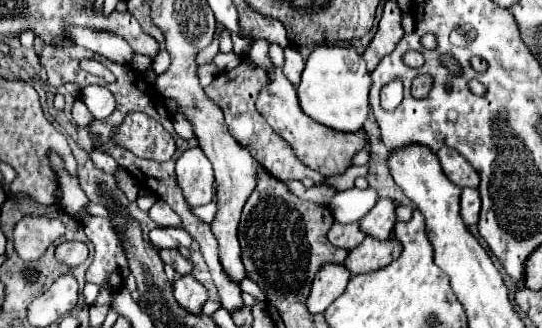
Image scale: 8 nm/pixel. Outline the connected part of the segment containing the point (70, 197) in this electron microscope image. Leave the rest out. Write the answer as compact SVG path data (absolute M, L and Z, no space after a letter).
M50 152L49 155L52 168L57 172L59 184L63 188L63 200L61 200L61 208L67 214L73 216L85 216L83 214L83 206L89 202L89 198L85 196L85 192L79 186L79 178L71 176L64 169L62 158L55 152Z

